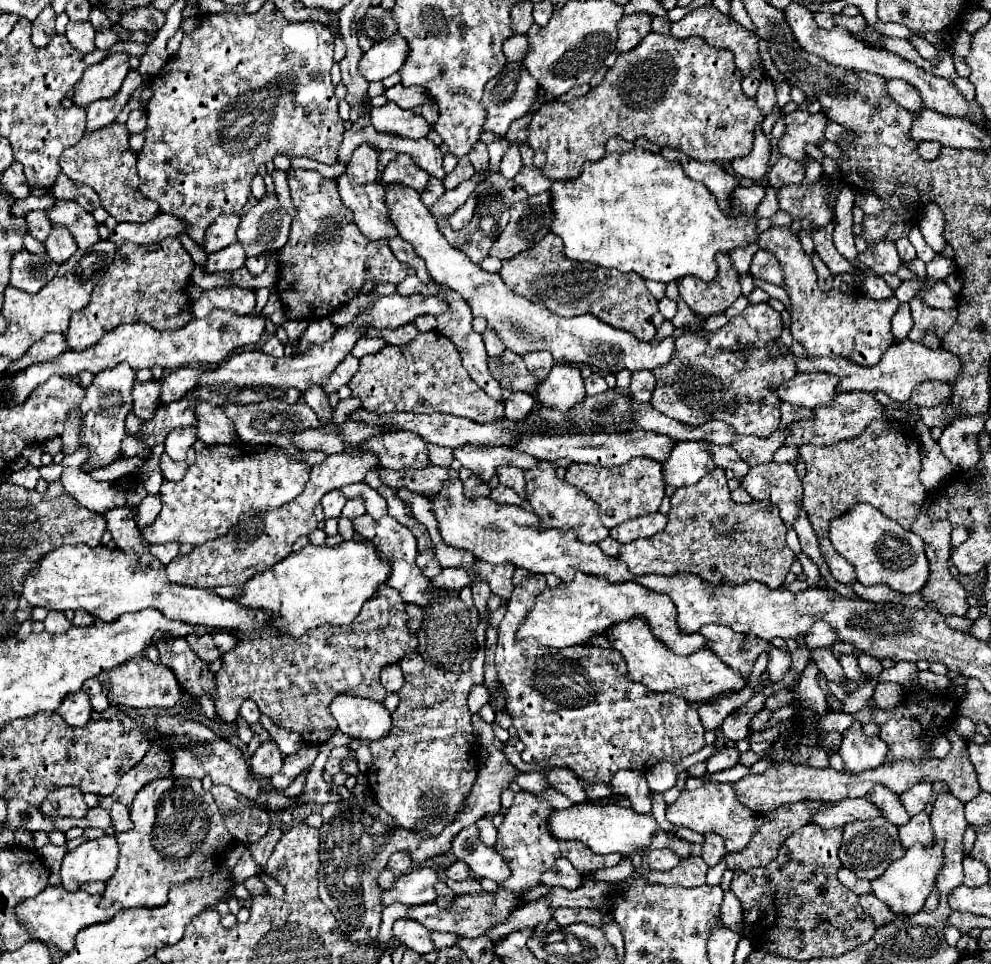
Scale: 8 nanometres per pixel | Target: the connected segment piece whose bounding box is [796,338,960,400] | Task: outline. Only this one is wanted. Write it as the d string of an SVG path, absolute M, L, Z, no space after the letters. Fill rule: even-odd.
M912 340L898 342L886 350L882 360L876 366L858 366L850 362L848 358L796 358L796 366L802 372L828 372L840 376L840 392L886 392L892 400L896 398L910 398L916 384L926 380L938 380L938 382L956 382L956 374L960 374L960 358L956 354L948 354L948 350L940 348L928 348L924 344L916 344Z

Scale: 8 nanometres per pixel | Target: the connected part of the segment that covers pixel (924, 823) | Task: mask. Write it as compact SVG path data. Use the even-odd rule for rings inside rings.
M920 812L920 814L912 816L910 822L906 822L904 826L898 828L898 838L900 838L900 842L902 842L904 848L910 848L910 846L916 844L916 842L926 844L926 846L932 844L934 832L932 832L928 814L926 814L926 812Z

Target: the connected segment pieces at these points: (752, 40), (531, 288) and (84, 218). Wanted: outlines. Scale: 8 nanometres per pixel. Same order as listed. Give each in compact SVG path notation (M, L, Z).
M700 6L698 10L686 14L686 18L682 18L680 22L672 22L670 34L676 38L688 38L688 36L700 36L706 40L708 46L714 48L728 48L734 54L736 66L738 70L746 76L756 64L760 64L760 54L758 54L758 40L752 32L748 32L746 28L742 28L738 22L734 22L732 18L724 16L720 10L716 10L714 6Z
M552 232L546 234L546 238L532 250L502 262L500 276L512 292L546 306L554 314L592 314L614 328L628 330L644 342L650 342L656 334L652 316L658 312L658 300L648 292L644 280L638 274L600 270L600 266L592 266L590 262L572 262L564 258L560 236Z
M54 200L54 204L46 210L52 226L64 226L74 236L78 248L88 250L92 244L100 240L98 222L90 212L86 212L78 202L72 200Z

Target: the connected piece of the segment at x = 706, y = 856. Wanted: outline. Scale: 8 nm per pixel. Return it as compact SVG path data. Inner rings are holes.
M704 834L704 852L702 860L712 868L716 866L728 852L724 850L724 842L716 834Z

